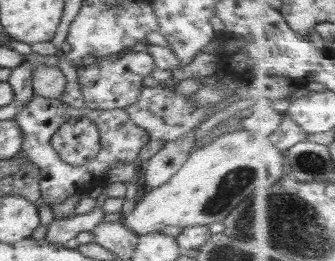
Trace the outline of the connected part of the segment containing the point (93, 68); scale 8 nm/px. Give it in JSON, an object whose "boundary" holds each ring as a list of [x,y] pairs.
{"boundary":[[[133,51],[110,56],[102,56],[101,61],[90,66],[77,65],[77,78],[80,91],[85,99],[85,107],[95,110],[124,109],[137,103],[138,94],[143,89],[142,81],[145,76],[151,75],[155,62],[143,51]]]}

